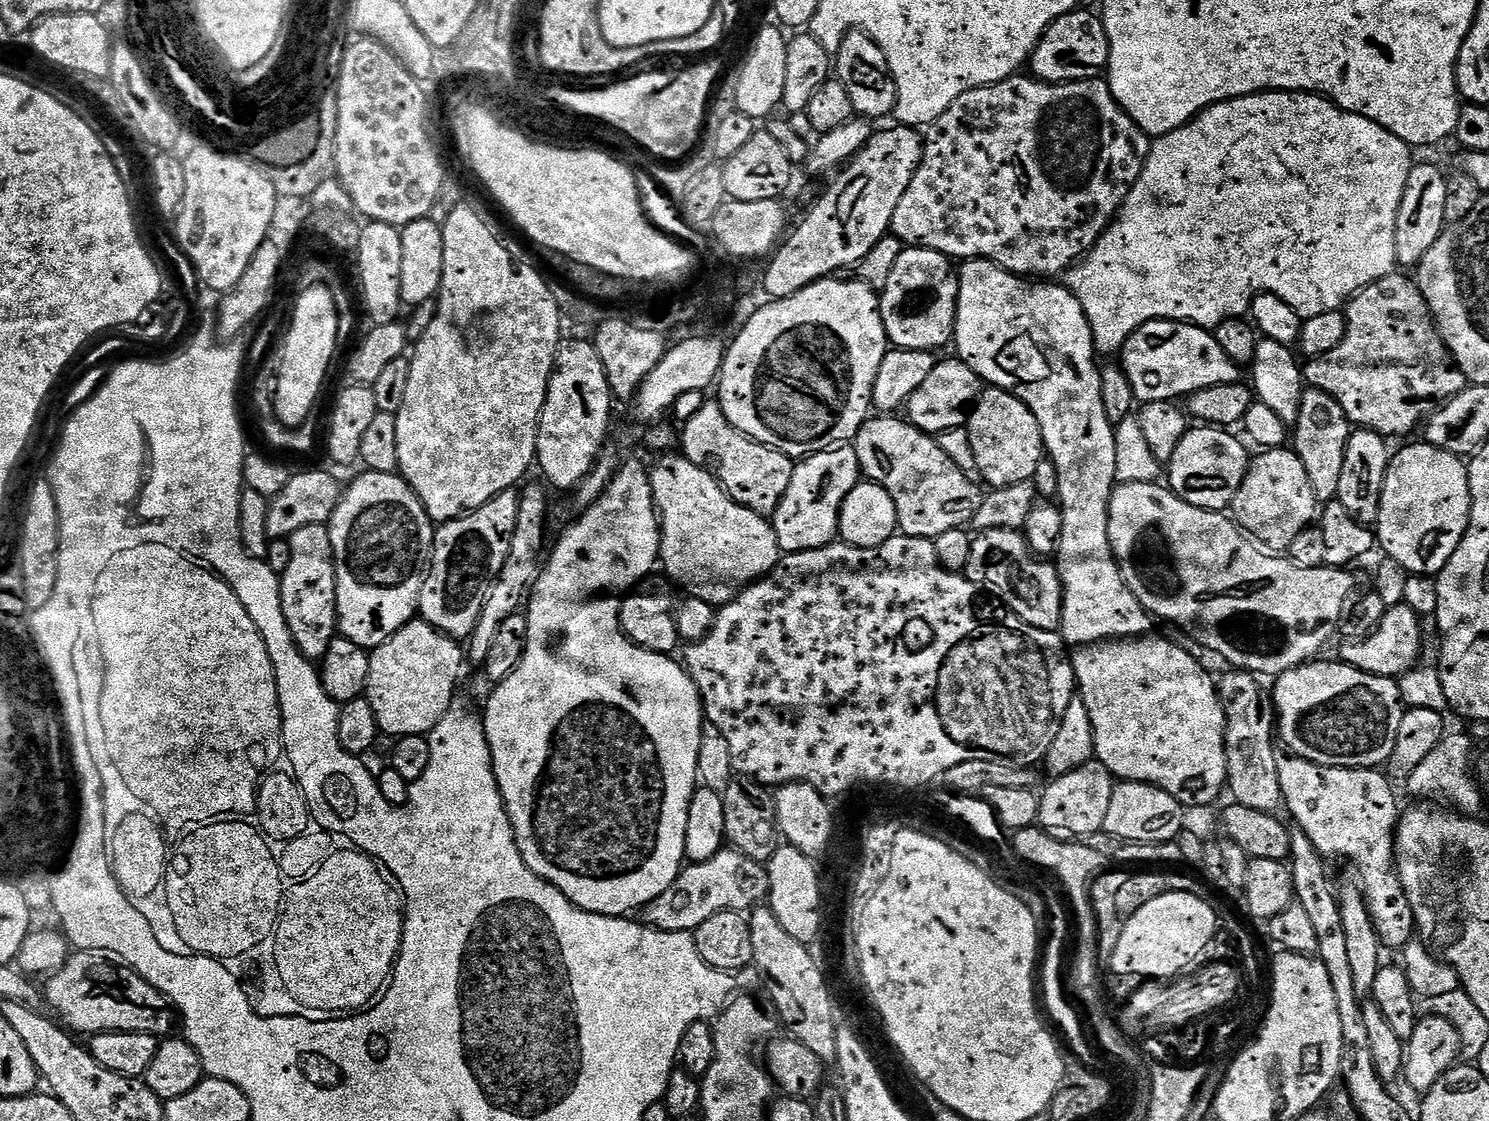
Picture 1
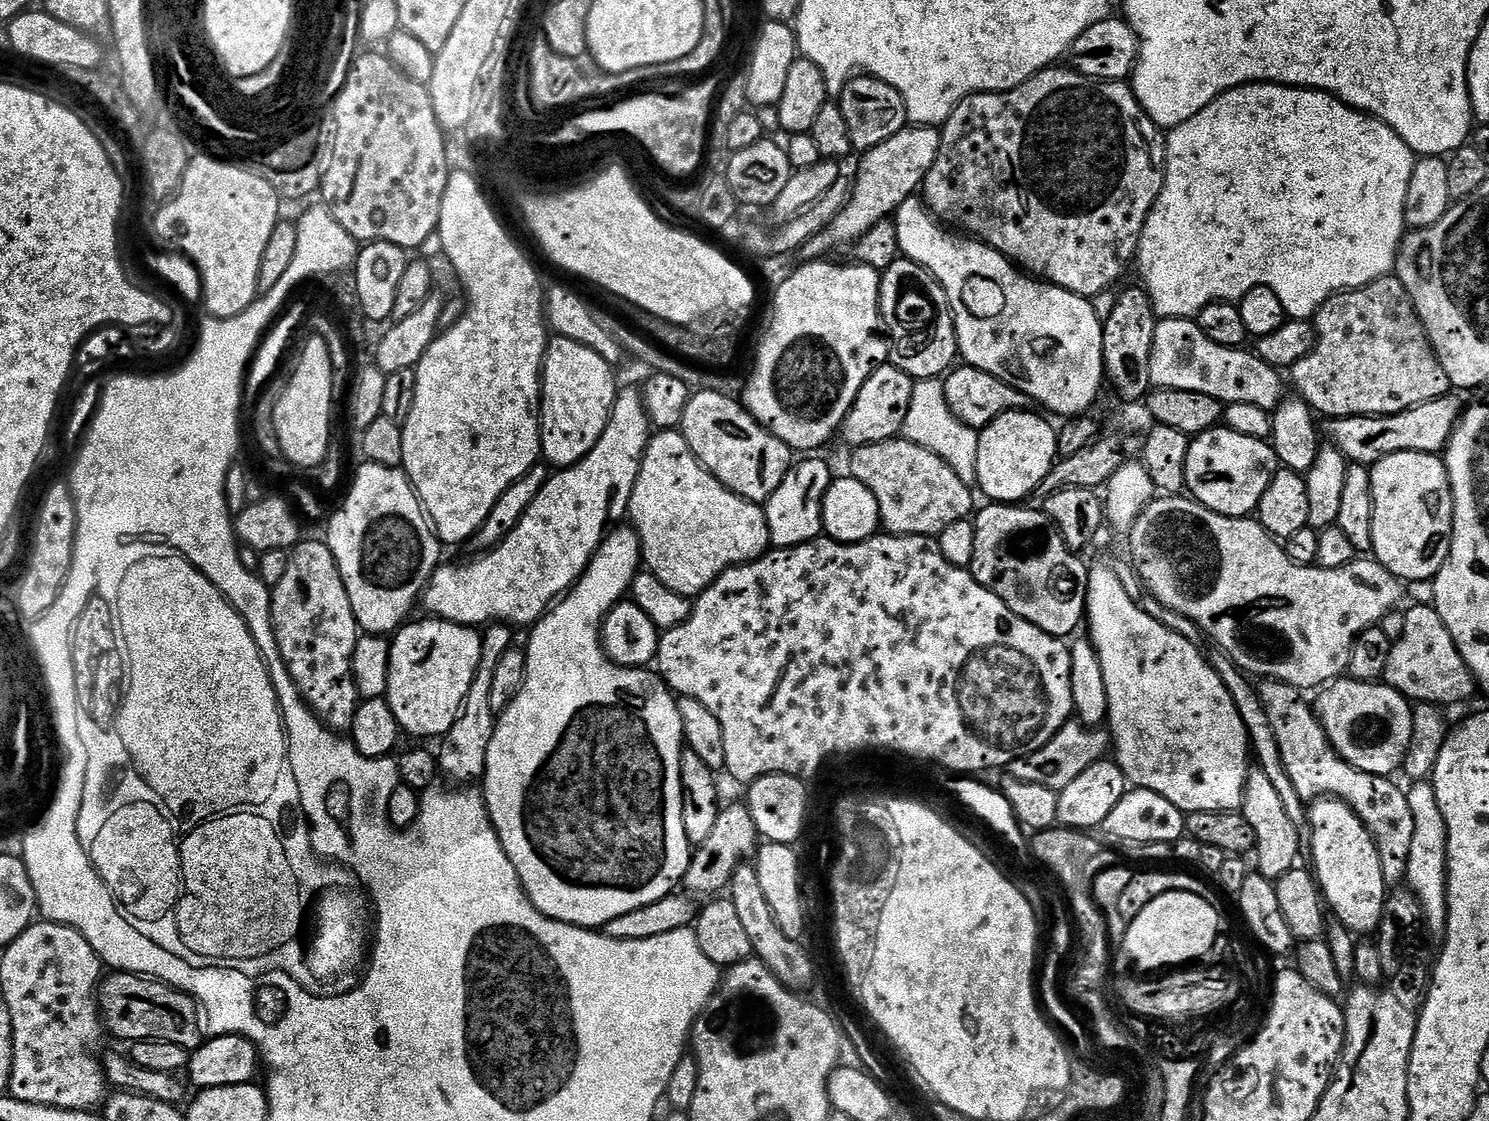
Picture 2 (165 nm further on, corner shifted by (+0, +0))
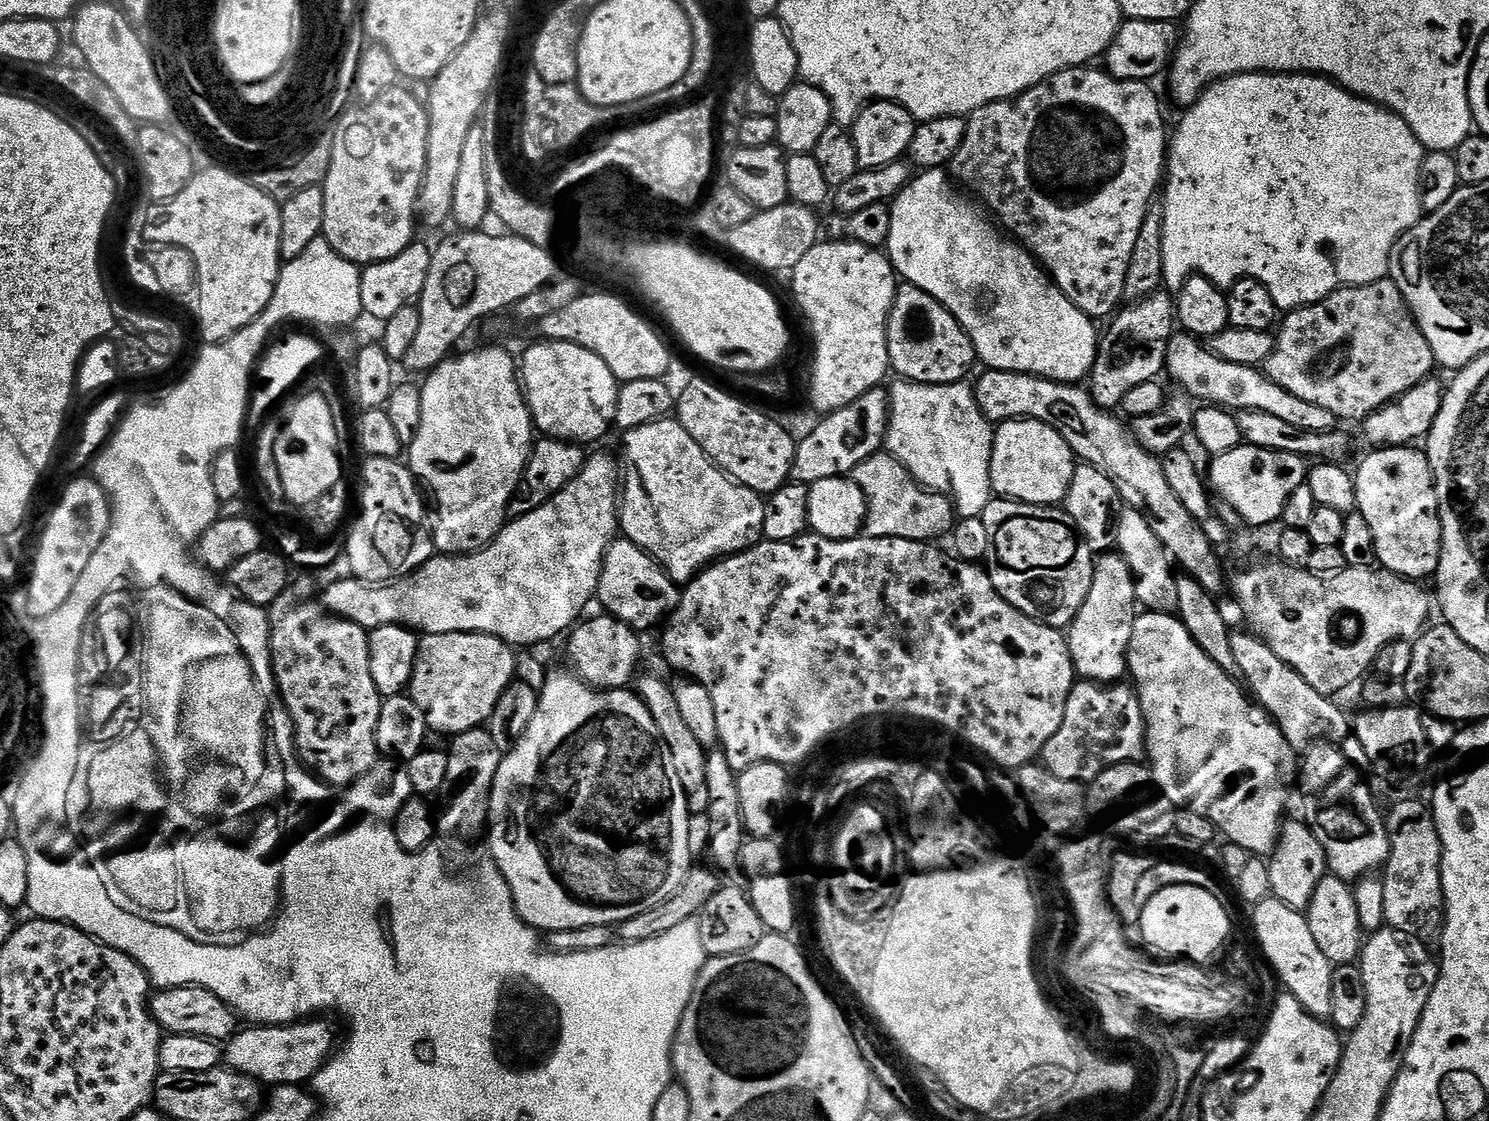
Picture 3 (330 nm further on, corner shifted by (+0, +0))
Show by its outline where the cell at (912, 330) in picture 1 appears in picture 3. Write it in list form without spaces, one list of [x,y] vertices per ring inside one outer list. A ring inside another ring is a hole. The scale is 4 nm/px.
[[[904,282],[897,287],[888,315],[888,362],[897,377],[914,384],[958,384],[977,360],[964,327],[942,302],[910,283]]]

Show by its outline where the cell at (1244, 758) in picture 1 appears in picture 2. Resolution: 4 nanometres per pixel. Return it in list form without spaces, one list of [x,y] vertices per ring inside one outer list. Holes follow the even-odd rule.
[[[1259,766],[1249,767],[1246,786],[1244,787],[1244,802],[1242,814],[1246,822],[1250,822],[1250,830],[1254,830],[1256,847],[1255,867],[1260,875],[1268,880],[1276,881],[1279,876],[1286,874],[1291,868],[1297,867],[1302,851],[1300,843],[1300,828],[1294,822],[1290,822],[1290,817],[1286,815],[1286,806],[1282,806],[1282,798],[1278,795],[1278,790],[1270,783],[1270,777],[1266,770]]]

